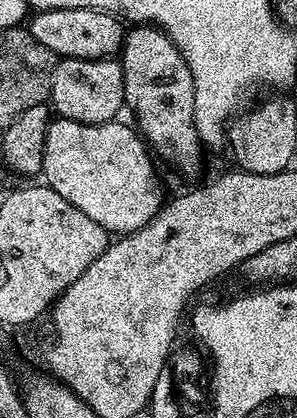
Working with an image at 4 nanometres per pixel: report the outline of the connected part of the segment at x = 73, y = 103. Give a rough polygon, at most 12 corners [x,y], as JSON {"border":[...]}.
{"border":[[60,58],[57,117],[108,124],[121,114],[119,59]]}

